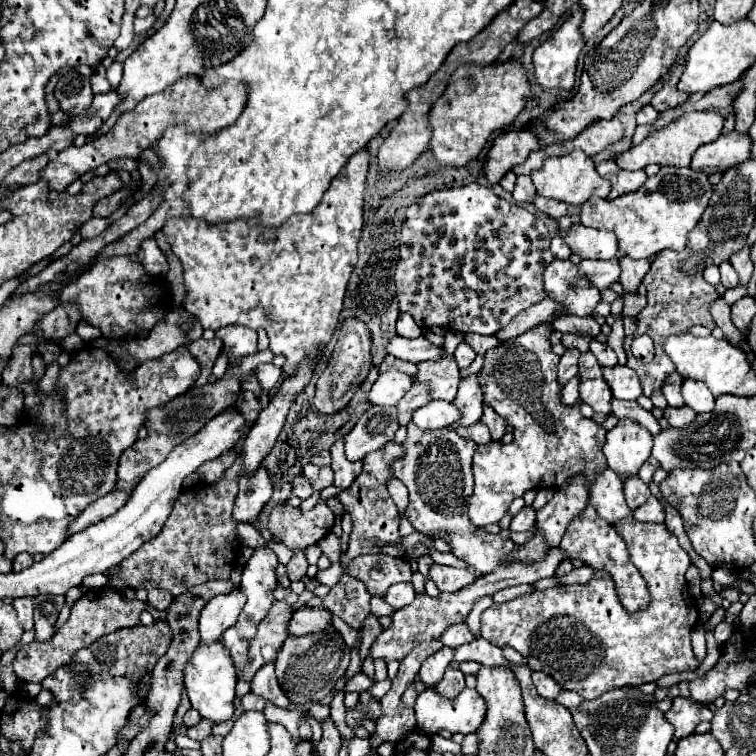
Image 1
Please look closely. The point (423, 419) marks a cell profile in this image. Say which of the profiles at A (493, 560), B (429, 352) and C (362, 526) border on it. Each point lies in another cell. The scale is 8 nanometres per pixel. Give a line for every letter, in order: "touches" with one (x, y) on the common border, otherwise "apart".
A: touches (427, 430)
B: apart
C: apart

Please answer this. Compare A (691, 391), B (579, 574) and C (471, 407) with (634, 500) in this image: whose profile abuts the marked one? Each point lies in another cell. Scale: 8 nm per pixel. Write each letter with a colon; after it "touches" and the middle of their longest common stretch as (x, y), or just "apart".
A: apart
B: apart
C: apart

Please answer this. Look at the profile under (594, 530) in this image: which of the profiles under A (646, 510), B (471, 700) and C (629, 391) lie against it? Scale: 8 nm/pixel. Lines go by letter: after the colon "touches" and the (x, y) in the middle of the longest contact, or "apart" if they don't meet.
A: apart
B: apart
C: apart

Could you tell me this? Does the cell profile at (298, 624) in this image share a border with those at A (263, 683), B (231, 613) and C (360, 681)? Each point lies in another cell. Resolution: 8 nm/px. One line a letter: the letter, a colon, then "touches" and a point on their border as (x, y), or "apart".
A: apart
B: apart
C: apart

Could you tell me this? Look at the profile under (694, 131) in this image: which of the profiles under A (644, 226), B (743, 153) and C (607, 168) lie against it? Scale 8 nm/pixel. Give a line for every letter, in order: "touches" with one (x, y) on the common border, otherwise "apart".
A: touches (674, 165)
B: touches (703, 145)
C: touches (625, 169)

